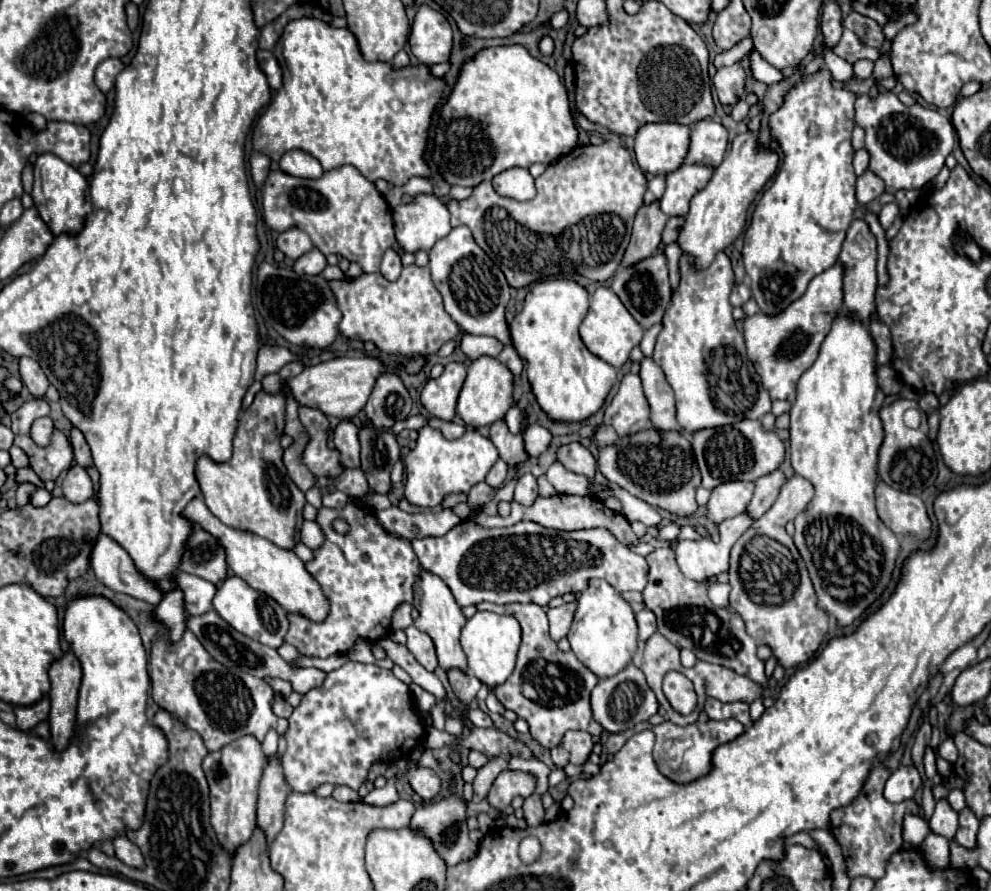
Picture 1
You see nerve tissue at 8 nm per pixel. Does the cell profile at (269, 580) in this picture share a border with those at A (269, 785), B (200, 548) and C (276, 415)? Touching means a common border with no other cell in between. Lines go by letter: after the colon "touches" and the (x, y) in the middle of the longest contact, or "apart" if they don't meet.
A: apart
B: touches (218, 542)
C: touches (242, 530)

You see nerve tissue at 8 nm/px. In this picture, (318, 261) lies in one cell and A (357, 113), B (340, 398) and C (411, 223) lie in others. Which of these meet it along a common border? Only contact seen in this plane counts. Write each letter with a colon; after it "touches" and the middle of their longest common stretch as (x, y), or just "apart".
A: apart
B: apart
C: apart

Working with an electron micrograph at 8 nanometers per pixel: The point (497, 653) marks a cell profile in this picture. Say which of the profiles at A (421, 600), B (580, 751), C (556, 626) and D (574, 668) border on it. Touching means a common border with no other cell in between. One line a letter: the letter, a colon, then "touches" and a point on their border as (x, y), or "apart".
A: touches (462, 647)
B: apart
C: apart
D: touches (518, 647)

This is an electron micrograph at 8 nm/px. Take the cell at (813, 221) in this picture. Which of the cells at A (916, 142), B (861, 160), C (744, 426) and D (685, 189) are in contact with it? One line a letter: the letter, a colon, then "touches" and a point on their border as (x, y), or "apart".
A: touches (854, 112)
B: touches (852, 164)
C: apart
D: apart

